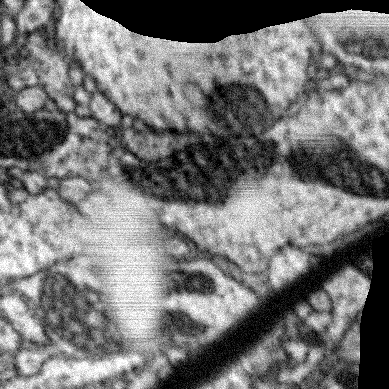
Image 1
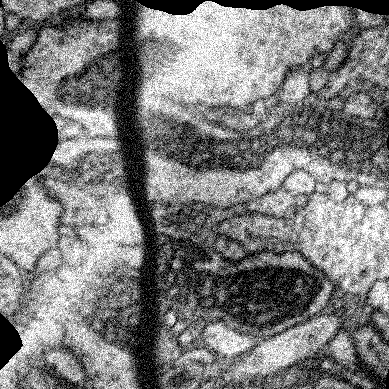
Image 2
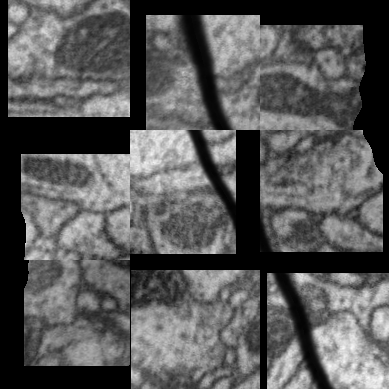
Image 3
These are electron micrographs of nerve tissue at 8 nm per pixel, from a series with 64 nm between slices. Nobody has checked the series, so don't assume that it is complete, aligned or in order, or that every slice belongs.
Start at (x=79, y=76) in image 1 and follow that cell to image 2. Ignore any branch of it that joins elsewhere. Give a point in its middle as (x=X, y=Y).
(x=336, y=57)

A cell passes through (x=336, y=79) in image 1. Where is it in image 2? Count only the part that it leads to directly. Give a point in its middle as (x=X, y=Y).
(x=97, y=10)

